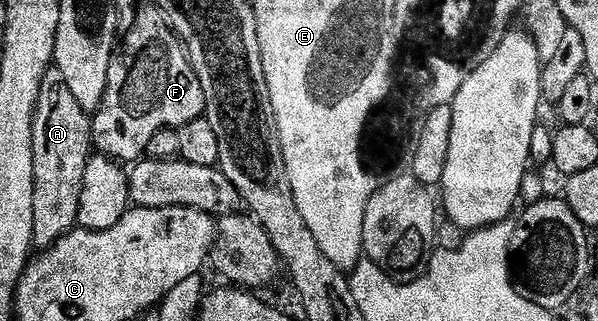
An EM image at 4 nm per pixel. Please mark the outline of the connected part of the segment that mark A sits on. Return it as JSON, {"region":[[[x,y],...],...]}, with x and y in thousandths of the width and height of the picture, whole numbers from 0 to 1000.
{"region":[[[77,218],[54,396],[57,442],[57,717],[54,757],[62,776],[85,773],[112,723],[129,707],[130,629],[137,629],[137,555],[144,555],[147,495],[157,480],[154,377],[130,330],[104,218]]]}

